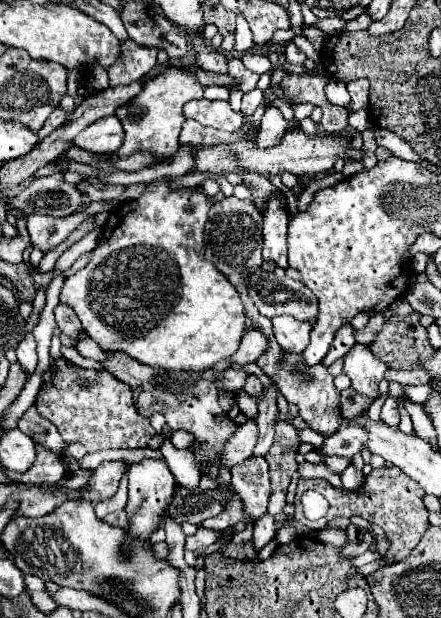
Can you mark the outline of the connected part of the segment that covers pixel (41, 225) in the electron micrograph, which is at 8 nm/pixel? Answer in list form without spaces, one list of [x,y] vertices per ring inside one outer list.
[[[118,199],[118,201],[92,201],[82,213],[76,213],[66,219],[56,219],[56,217],[44,217],[44,215],[28,215],[26,227],[30,233],[30,241],[34,247],[38,247],[42,253],[52,251],[58,247],[84,219],[90,217],[90,213],[100,213],[100,211],[110,211],[118,203],[130,201],[130,199]]]

